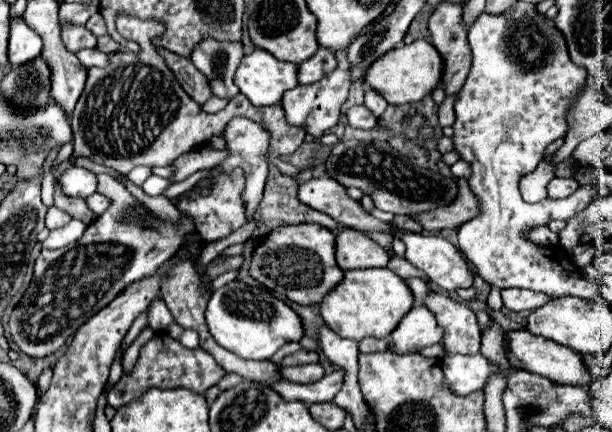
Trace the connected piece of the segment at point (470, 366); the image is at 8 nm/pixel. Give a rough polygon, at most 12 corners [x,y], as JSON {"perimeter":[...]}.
{"perimeter":[[480,354],[446,356],[444,384],[458,396],[482,390],[496,368]]}

